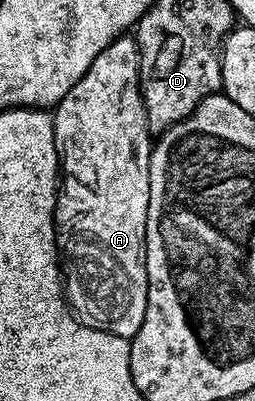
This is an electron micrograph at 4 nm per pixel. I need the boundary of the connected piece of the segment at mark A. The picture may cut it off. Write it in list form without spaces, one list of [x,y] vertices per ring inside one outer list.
[[[130,36],[115,39],[96,60],[92,60],[92,68],[84,72],[84,76],[70,89],[68,96],[59,100],[52,110],[54,116],[54,142],[58,145],[58,161],[60,163],[60,185],[58,203],[54,209],[54,235],[58,238],[58,256],[60,273],[64,279],[64,293],[67,303],[75,315],[84,323],[97,330],[115,334],[124,339],[131,339],[140,332],[140,324],[144,320],[144,308],[148,304],[148,276],[146,275],[146,221],[148,220],[148,192],[150,191],[150,151],[152,149],[152,131],[146,119],[146,109],[142,99],[140,84],[140,52],[137,41]]]

